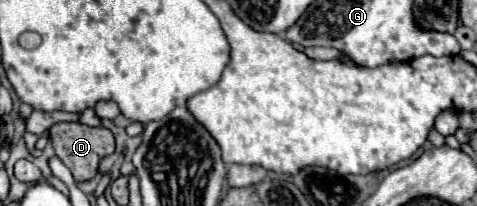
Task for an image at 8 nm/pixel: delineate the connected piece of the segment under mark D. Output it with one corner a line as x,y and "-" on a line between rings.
55,123
49,129
55,155
71,169
75,181
91,181
105,155
115,151
113,133
105,127

